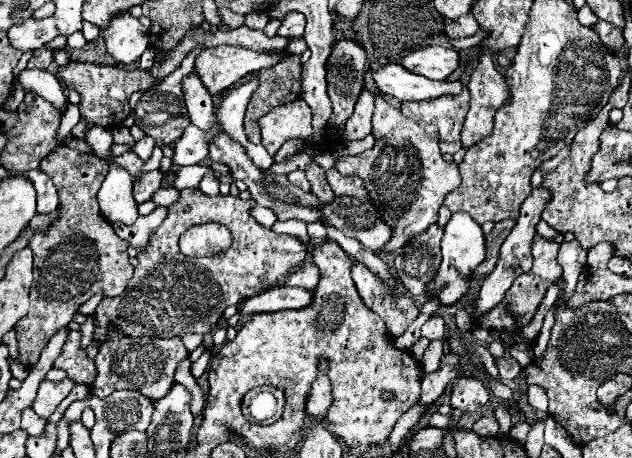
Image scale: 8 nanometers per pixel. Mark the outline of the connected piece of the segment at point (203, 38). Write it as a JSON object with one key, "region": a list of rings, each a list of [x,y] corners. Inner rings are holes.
{"region":[[[194,27],[192,31],[188,31],[182,41],[168,51],[162,59],[158,59],[152,69],[148,71],[140,71],[140,69],[124,69],[124,67],[110,67],[110,65],[92,65],[92,63],[78,63],[78,61],[70,61],[66,67],[58,69],[58,79],[62,79],[66,89],[74,89],[76,93],[80,93],[80,121],[74,125],[72,129],[72,137],[74,139],[84,139],[84,133],[92,127],[92,125],[100,125],[106,129],[116,129],[122,125],[122,121],[130,115],[130,107],[128,107],[128,99],[134,91],[140,89],[150,89],[156,87],[160,81],[164,81],[172,71],[176,71],[184,57],[196,49],[196,47],[216,47],[216,45],[234,45],[234,47],[246,47],[246,49],[254,49],[254,51],[284,51],[288,47],[290,39],[288,37],[266,37],[262,31],[254,31],[248,27],[236,27],[236,29],[212,29],[212,31],[204,31],[202,27]]]}

